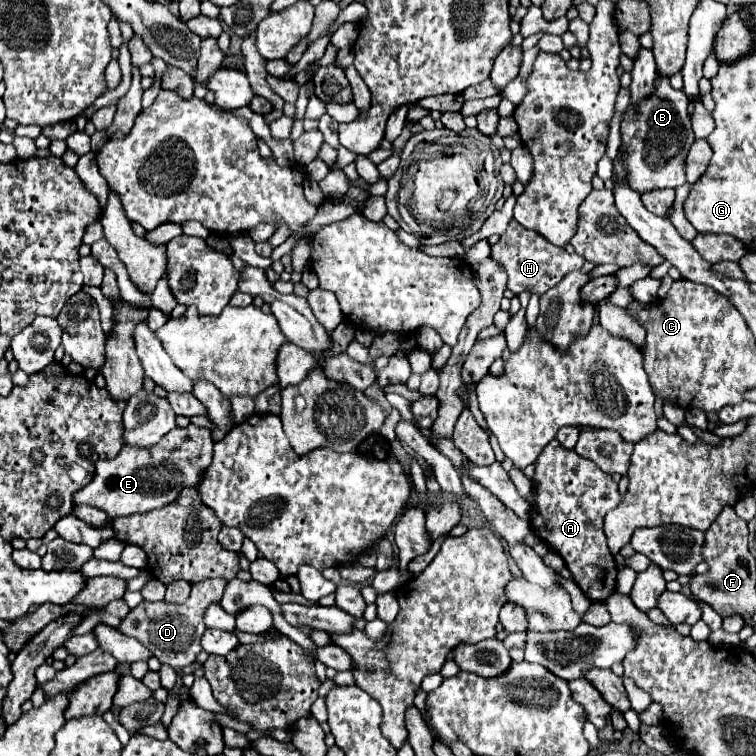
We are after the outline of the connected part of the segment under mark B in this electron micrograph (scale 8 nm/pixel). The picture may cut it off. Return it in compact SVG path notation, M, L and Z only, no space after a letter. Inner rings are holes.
M658 80L656 94L646 98L638 108L628 106L622 122L622 148L628 150L624 162L630 170L628 184L636 192L644 194L656 188L676 188L686 184L684 158L694 142L694 132L690 126L688 98L684 92L674 90L670 80ZM636 134L644 134L644 140Z

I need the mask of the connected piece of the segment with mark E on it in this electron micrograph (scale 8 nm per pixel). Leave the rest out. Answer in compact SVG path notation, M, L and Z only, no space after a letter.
M188 424L186 428L176 426L150 448L124 446L116 458L98 460L92 482L74 494L74 502L96 506L110 518L162 508L174 502L184 488L200 482L200 476L212 462L212 446L214 440L210 428L200 428L194 424Z

